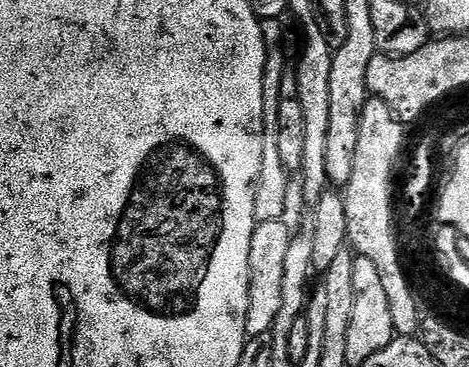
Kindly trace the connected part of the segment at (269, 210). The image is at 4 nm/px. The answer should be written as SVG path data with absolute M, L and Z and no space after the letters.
M273 17L262 21L262 34L267 41L266 46L266 70L264 71L264 155L260 159L260 179L256 187L256 203L254 204L255 222L280 221L287 215L286 204L290 201L290 177L291 170L284 167L280 160L280 151L276 142L276 114L280 112L280 87L282 86L282 74L287 72L288 65L282 58L282 49L274 45L282 37L282 24L279 18Z

